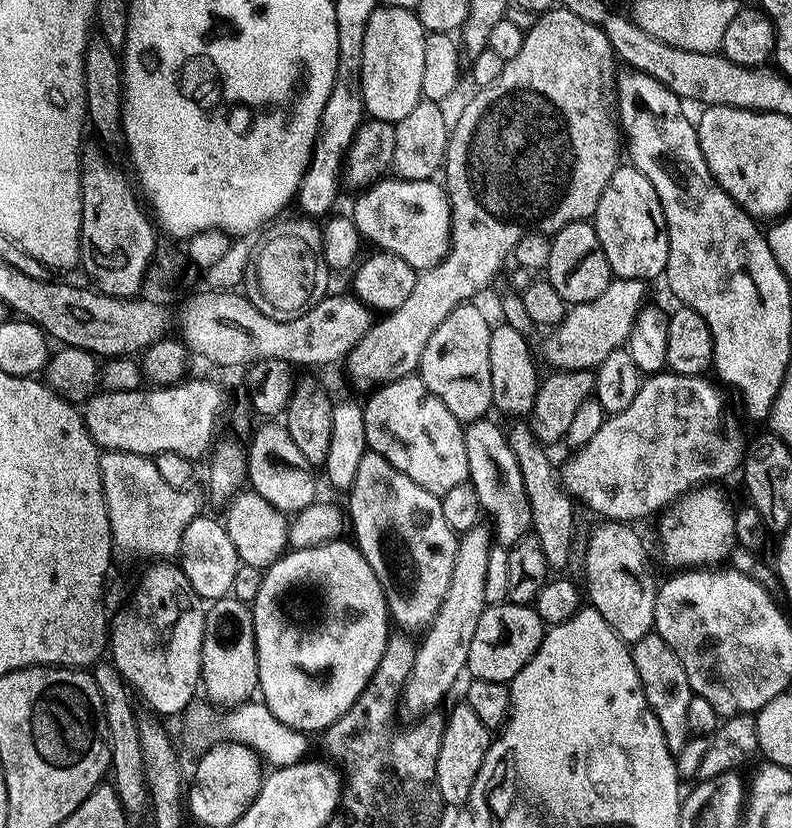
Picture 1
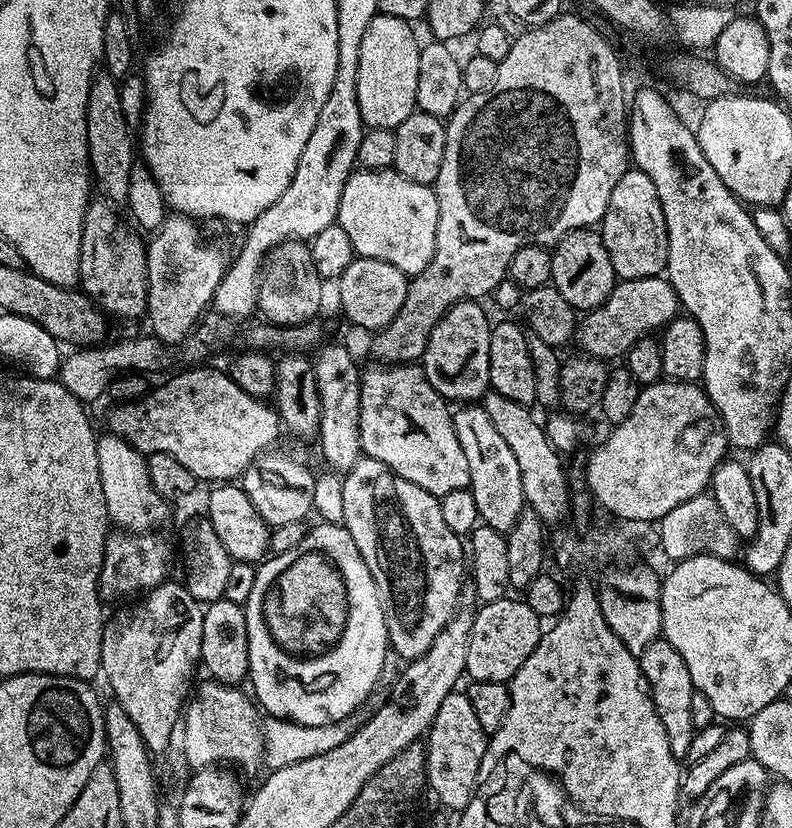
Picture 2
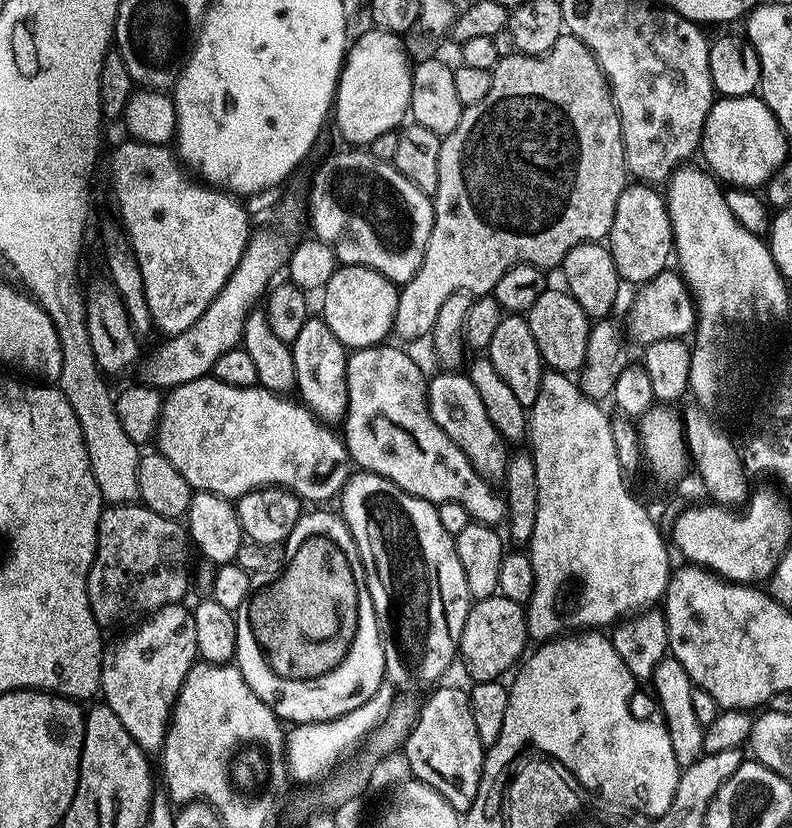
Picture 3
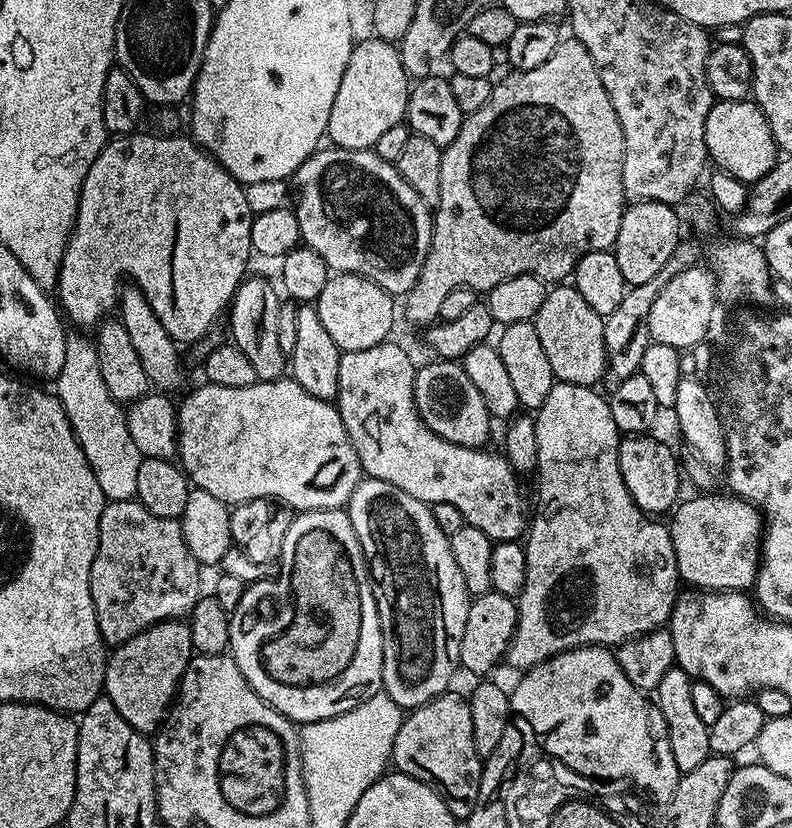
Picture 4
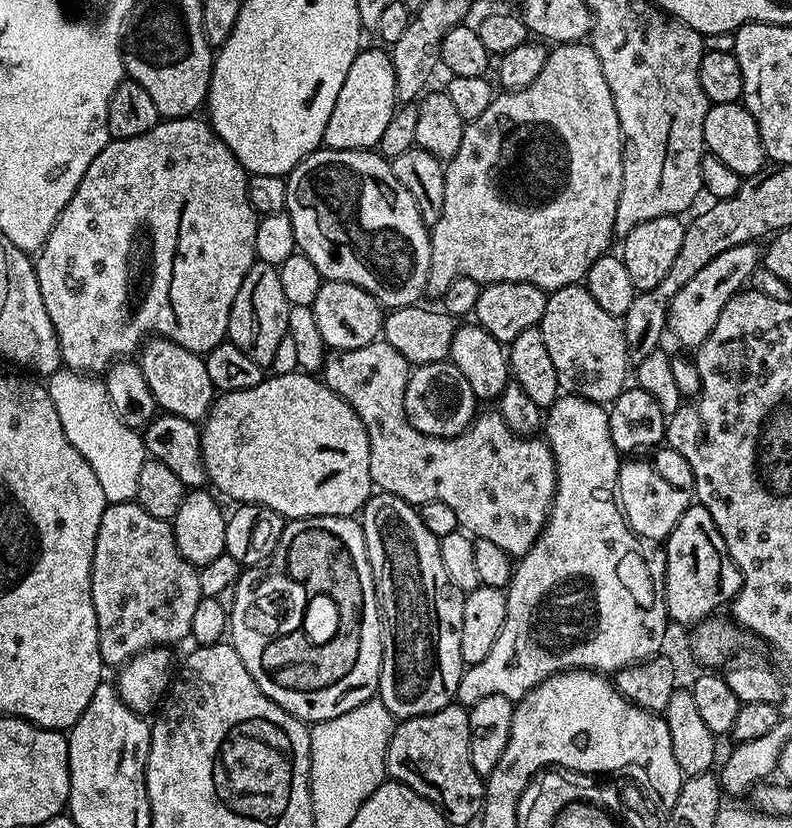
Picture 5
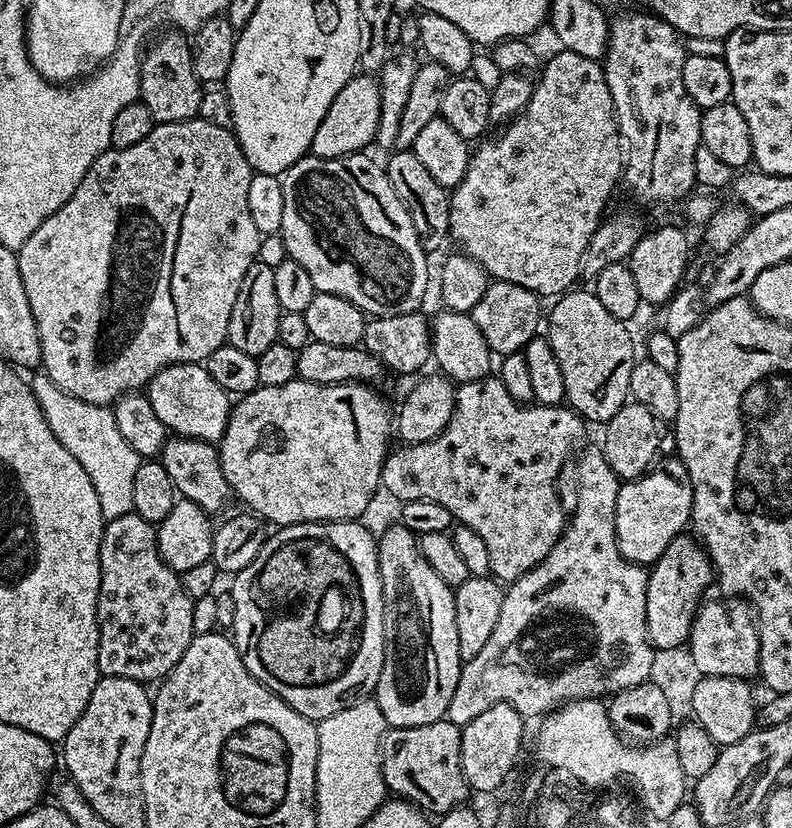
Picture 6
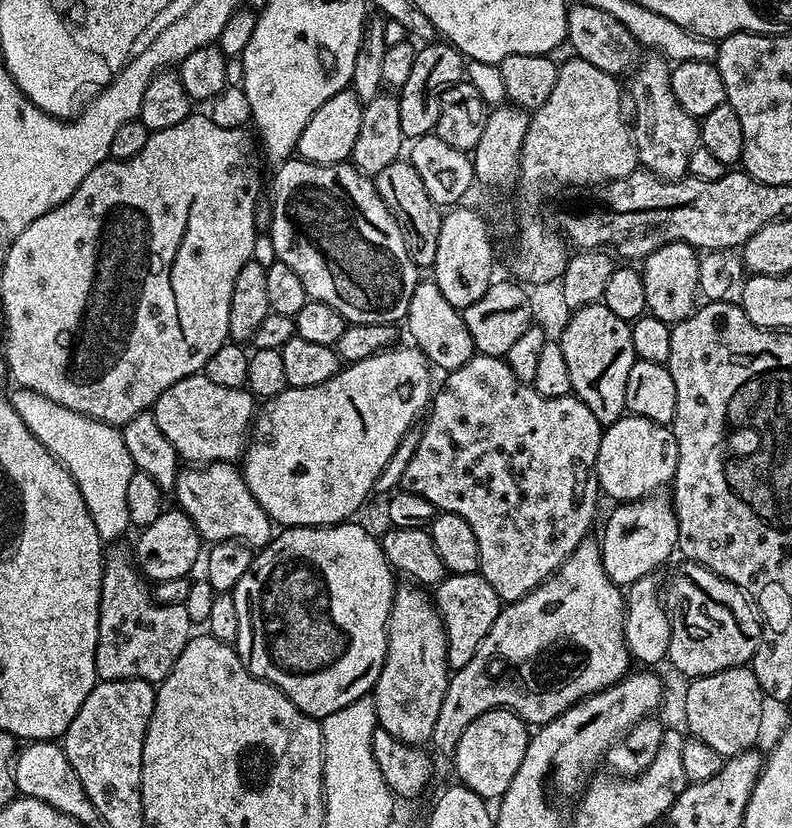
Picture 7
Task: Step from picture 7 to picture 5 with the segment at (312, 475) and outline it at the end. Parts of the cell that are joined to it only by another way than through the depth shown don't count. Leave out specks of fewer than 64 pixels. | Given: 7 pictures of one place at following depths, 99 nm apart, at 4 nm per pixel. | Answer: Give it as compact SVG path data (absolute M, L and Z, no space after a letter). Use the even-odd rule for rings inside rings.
M299 370L281 376L272 374L250 390L217 395L199 431L198 459L204 463L207 483L212 483L221 497L229 496L240 504L261 504L294 520L308 516L355 517L373 495L366 426L362 426L356 411L315 375Z

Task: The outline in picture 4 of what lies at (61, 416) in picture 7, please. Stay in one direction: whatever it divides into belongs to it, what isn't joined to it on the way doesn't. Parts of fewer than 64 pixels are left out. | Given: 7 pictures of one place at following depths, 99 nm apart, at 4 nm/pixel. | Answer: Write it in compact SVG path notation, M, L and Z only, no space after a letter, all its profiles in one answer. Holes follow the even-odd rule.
M68 326L62 330L66 360L58 381L58 391L80 428L86 454L90 458L94 482L104 503L139 501L138 466L142 455L141 449L136 449L139 448L137 441L130 439L121 413L116 413L117 405L107 392L97 368L93 345L83 344L72 330ZM100 480L102 482L99 482Z

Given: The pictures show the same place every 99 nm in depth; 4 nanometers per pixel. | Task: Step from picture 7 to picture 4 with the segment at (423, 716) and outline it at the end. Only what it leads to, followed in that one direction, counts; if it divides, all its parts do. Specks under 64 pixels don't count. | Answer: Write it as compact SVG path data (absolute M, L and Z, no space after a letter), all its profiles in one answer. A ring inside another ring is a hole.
M367 474L355 475L344 492L346 511L354 526L354 534L364 551L368 576L372 580L372 593L380 619L382 634L382 674L386 694L392 703L411 710L430 702L435 696L449 691L452 675L458 672L462 634L466 630L470 597L462 572L454 562L450 550L450 537L438 530L431 507L418 498L407 496L390 482Z

